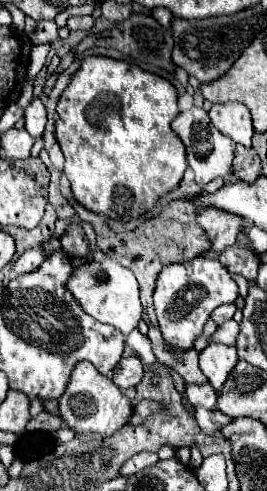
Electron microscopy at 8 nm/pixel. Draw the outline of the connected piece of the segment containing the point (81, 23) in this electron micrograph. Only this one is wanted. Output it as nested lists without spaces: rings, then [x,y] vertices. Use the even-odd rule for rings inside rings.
[[[74,16],[74,18],[68,18],[66,26],[70,30],[90,30],[94,26],[94,18],[92,16]]]

